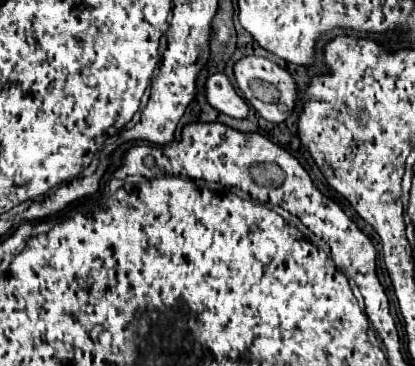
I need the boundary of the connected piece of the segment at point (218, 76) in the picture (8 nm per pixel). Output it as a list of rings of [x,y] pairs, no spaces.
[[[214,73],[206,81],[206,99],[208,103],[218,109],[220,113],[234,117],[234,119],[246,119],[248,117],[248,103],[236,93],[230,79],[224,73]]]

